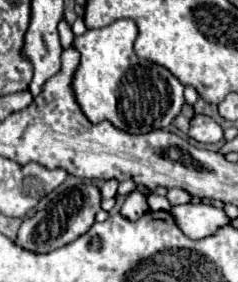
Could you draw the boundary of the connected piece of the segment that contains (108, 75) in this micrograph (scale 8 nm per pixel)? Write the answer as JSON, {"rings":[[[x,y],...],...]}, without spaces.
{"rings":[[[119,19],[113,25],[85,31],[81,37],[75,37],[73,43],[81,53],[81,63],[75,71],[73,89],[75,89],[77,103],[81,105],[83,113],[91,123],[109,121],[121,131],[141,135],[141,133],[151,133],[153,129],[167,129],[173,123],[173,119],[181,113],[185,105],[185,97],[183,97],[183,85],[173,73],[169,73],[165,67],[157,63],[139,59],[135,55],[133,51],[135,39],[137,39],[137,25],[129,19]]]}

